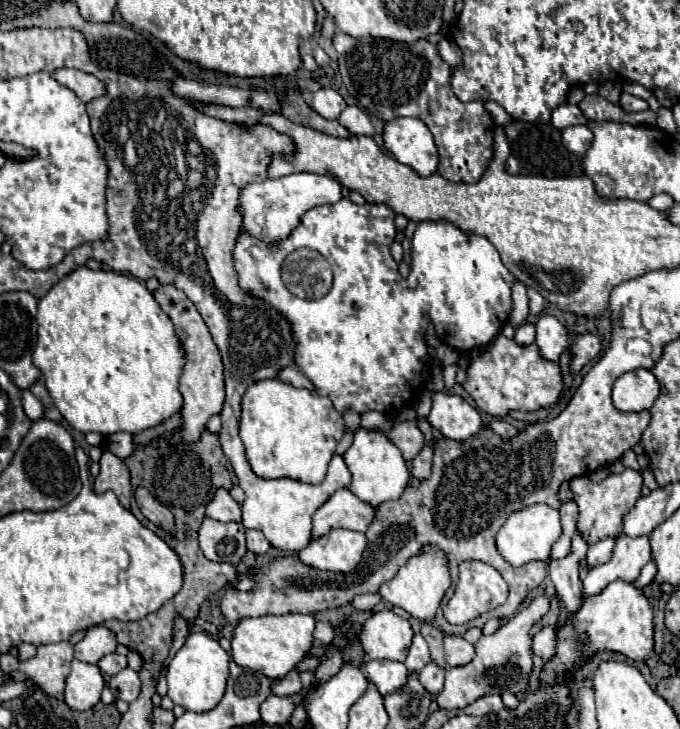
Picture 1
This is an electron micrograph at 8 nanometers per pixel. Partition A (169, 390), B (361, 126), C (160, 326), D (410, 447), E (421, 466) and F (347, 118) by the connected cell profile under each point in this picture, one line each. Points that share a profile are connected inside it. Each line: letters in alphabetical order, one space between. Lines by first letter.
A C
B F
D
E

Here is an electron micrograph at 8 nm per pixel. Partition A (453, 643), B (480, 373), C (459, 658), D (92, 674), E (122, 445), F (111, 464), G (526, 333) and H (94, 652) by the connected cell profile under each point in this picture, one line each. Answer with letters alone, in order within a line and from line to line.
A C
B
D
E
F
G
H

